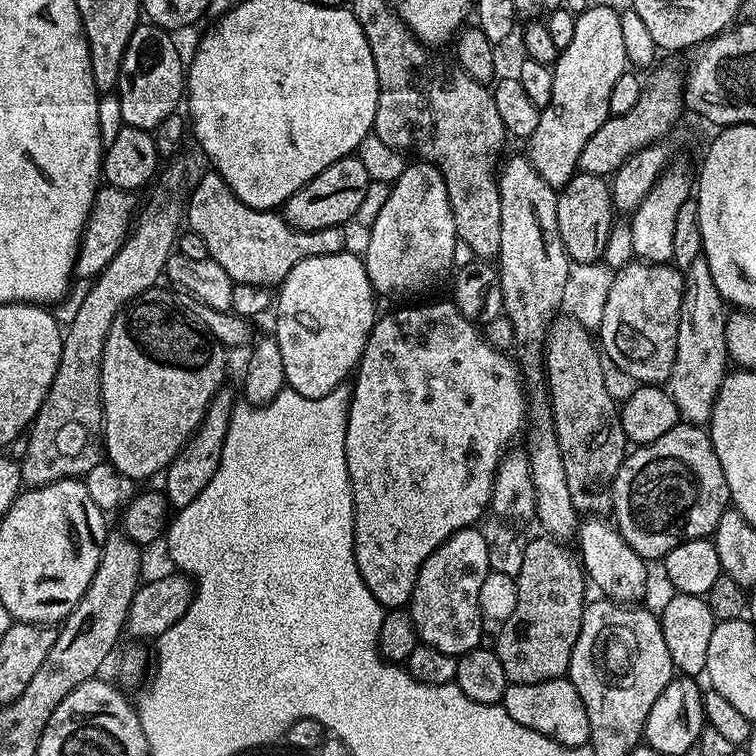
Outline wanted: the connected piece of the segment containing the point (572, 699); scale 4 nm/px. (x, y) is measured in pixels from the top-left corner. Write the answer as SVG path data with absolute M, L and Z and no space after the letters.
M566 678L540 681L537 684L513 684L504 692L504 709L514 718L514 722L522 722L530 730L538 730L546 738L568 748L582 748L589 743L590 722L586 714L586 706L582 698L578 698L578 690Z

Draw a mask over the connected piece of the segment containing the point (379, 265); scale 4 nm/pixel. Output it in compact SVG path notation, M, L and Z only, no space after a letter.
M409 163L401 170L401 176L387 189L388 196L383 197L381 209L372 226L367 229L368 245L365 246L364 252L362 251L362 259L373 289L381 297L388 296L391 292L397 292L400 296L406 295L407 292L428 292L439 282L440 275L447 268L453 267L458 221L452 213L444 175L435 163L427 163Z

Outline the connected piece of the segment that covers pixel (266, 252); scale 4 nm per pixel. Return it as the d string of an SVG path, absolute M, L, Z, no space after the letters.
M215 170L205 171L200 181L191 189L186 200L186 224L191 231L198 233L206 242L206 250L210 259L218 262L226 274L230 274L237 284L257 284L263 286L278 286L294 270L298 262L302 262L311 256L322 254L338 254L345 251L343 227L323 228L313 232L303 232L293 228L279 211L269 210L263 212L257 208L251 208L241 202L230 190L227 182L220 177Z

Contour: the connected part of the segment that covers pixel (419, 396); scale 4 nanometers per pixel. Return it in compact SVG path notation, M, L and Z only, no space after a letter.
M451 299L436 300L433 304L416 304L413 308L400 308L397 312L386 313L385 316L383 313L372 327L366 350L354 373L356 385L351 385L348 401L346 462L348 477L352 483L352 501L356 507L356 565L366 586L370 586L370 594L374 594L374 598L378 598L378 602L388 610L405 607L411 601L420 567L436 548L441 548L458 530L473 527L477 523L476 519L483 512L489 511L492 487L496 482L496 469L500 466L502 454L509 451L508 443L519 434L520 427L524 424L524 415L528 412L519 366L476 328L479 327L462 315Z

